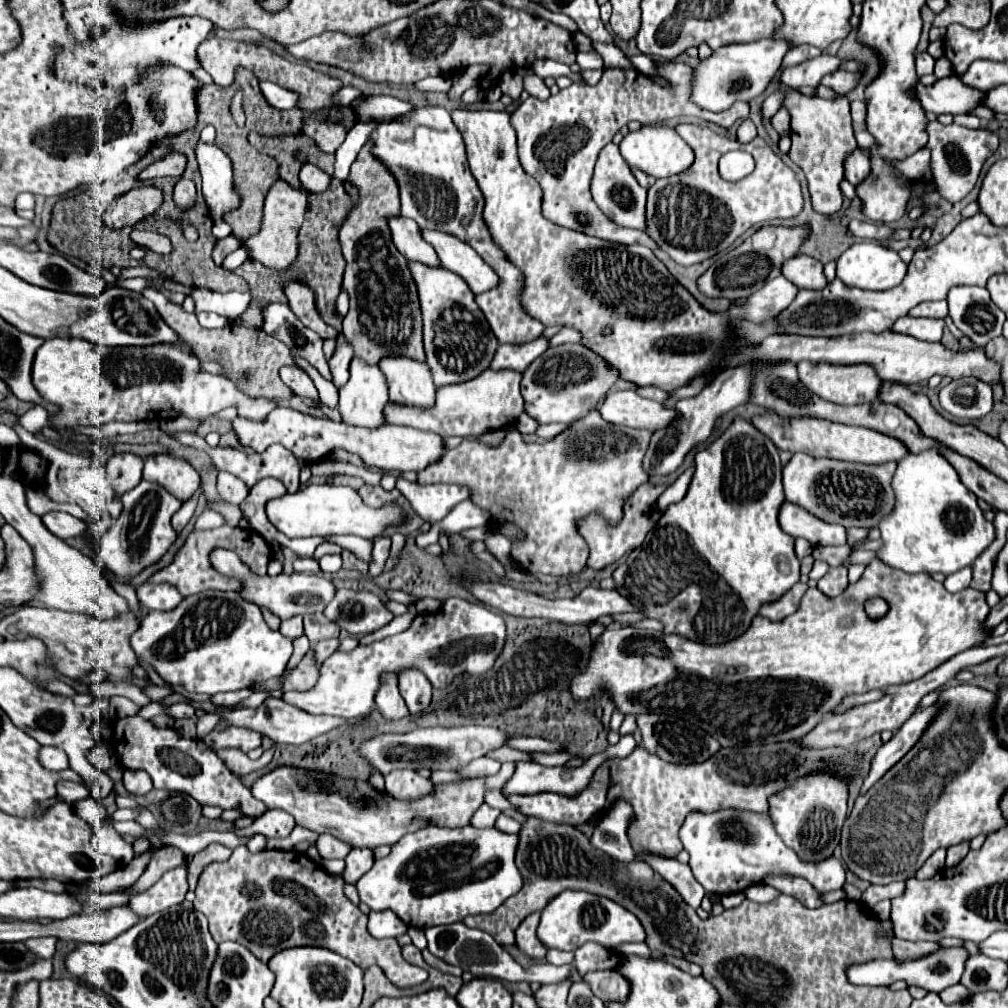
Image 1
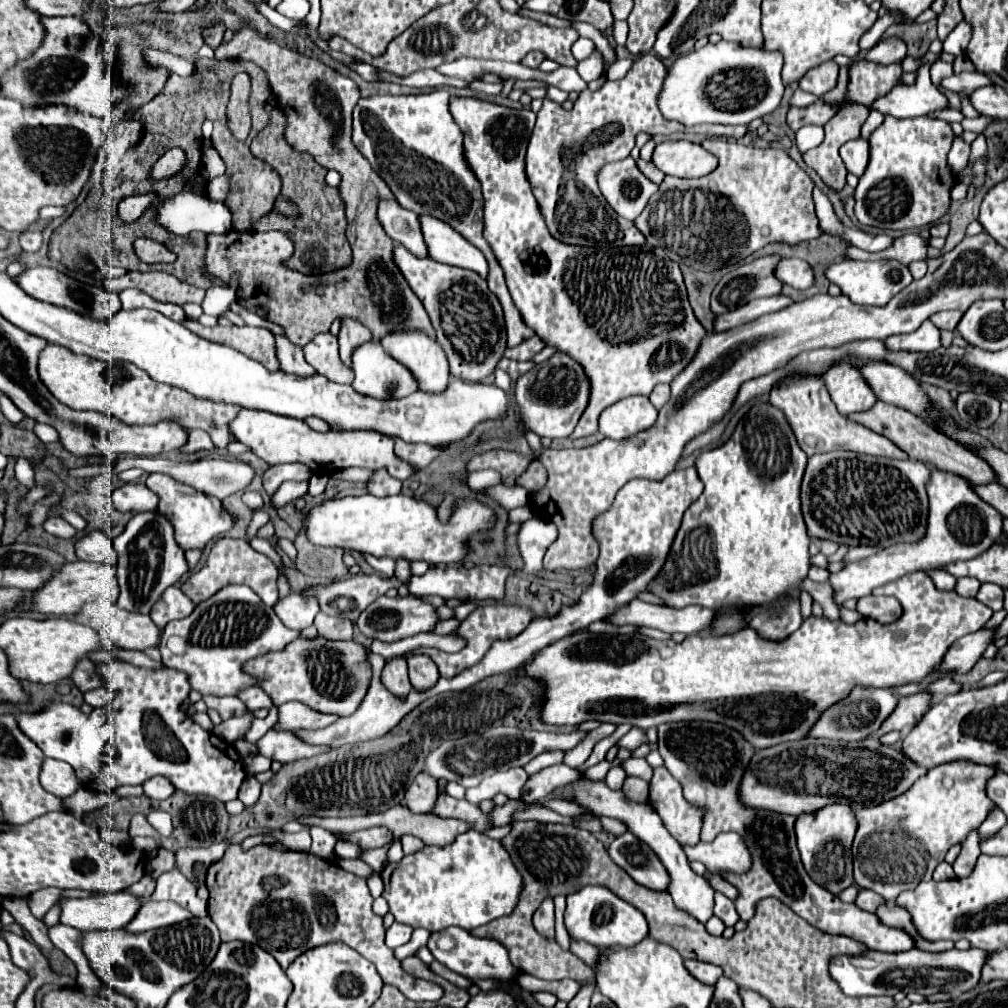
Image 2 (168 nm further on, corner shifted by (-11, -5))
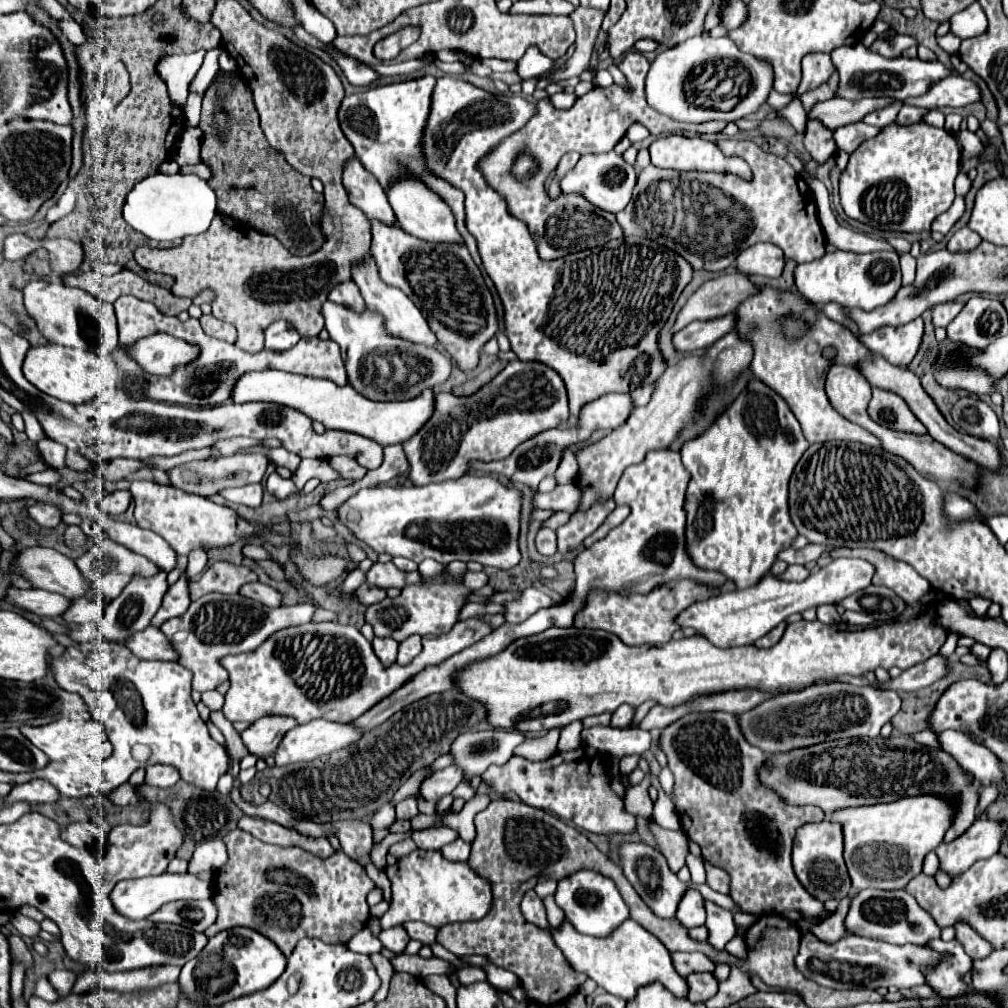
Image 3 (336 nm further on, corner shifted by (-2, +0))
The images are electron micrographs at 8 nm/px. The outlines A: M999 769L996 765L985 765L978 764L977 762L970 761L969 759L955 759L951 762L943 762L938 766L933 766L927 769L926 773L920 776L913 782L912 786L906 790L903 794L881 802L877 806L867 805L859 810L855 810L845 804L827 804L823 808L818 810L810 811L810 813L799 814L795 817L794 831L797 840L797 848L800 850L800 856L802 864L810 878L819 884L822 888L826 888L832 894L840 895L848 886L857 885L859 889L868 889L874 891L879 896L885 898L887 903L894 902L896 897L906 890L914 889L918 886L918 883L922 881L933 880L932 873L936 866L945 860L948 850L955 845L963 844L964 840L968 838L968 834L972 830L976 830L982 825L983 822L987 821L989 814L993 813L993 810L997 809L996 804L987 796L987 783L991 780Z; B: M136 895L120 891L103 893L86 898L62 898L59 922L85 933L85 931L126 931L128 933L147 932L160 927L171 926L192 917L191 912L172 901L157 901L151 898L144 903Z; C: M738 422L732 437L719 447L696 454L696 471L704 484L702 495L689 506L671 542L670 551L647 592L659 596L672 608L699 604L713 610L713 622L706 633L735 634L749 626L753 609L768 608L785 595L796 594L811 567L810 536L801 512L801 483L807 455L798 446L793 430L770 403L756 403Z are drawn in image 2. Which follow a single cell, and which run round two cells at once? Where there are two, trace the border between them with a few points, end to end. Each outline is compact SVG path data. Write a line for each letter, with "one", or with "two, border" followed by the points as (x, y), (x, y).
A: two, border (855, 811), (856, 830), (850, 848), (854, 883)
B: two, border (141, 903), (133, 916), (120, 929)
C: one

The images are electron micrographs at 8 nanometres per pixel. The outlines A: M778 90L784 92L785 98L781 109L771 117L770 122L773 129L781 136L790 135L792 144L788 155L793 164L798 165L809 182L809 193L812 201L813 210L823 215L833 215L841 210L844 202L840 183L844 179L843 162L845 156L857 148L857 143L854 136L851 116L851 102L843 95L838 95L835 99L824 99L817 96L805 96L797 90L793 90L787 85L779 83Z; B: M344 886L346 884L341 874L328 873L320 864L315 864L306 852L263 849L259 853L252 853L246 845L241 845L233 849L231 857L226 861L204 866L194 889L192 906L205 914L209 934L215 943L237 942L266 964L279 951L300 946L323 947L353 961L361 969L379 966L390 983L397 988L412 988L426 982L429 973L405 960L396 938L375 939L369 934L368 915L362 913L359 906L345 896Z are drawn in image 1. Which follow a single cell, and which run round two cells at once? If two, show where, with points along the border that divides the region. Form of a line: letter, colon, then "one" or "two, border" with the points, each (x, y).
A: two, border (784, 105), (790, 115), (790, 134)
B: one

